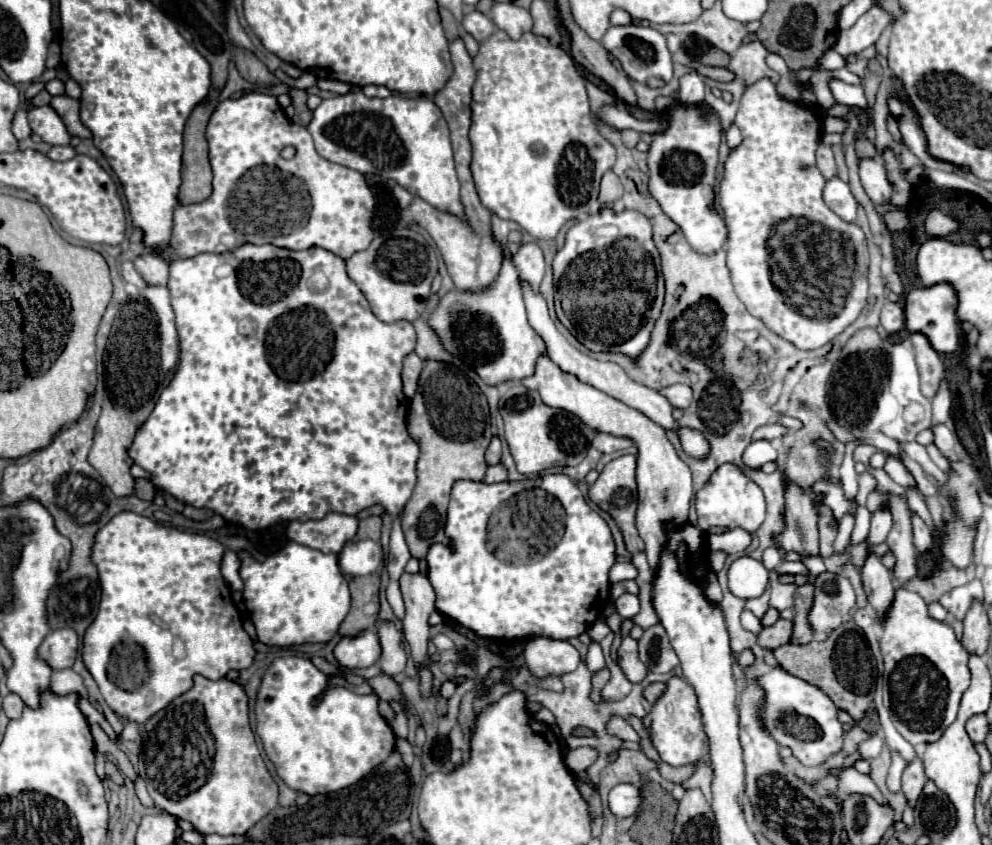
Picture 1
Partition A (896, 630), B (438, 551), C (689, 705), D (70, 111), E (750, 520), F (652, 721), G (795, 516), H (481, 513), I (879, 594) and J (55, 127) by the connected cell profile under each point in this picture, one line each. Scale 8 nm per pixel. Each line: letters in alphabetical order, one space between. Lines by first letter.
A
B H
C F
D
E
G
I
J

